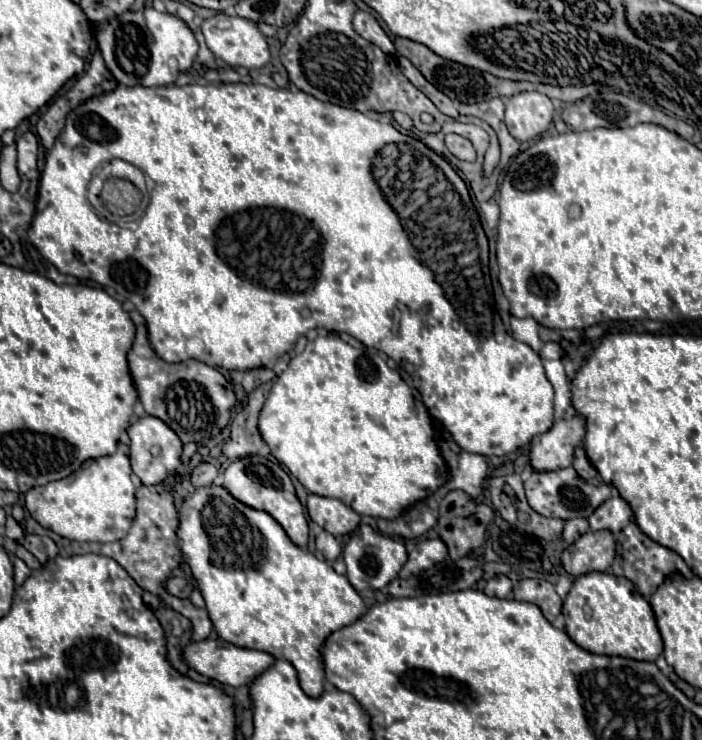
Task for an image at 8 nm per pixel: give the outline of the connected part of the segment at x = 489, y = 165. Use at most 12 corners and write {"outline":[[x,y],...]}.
{"outline":[[490,125],[490,147],[484,157],[484,173],[490,175],[500,161],[500,145]]}

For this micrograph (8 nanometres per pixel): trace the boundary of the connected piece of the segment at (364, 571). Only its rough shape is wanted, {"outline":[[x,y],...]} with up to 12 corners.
{"outline":[[360,525],[344,547],[354,589],[384,589],[406,563],[400,541]]}

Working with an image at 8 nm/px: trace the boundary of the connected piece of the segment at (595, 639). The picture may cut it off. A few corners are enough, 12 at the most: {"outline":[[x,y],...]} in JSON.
{"outline":[[612,573],[576,577],[566,633],[598,655],[656,661],[650,603]]}

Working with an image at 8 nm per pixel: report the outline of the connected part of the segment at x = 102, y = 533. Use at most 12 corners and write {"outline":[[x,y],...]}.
{"outline":[[128,447],[26,493],[44,529],[118,541],[136,509]]}

